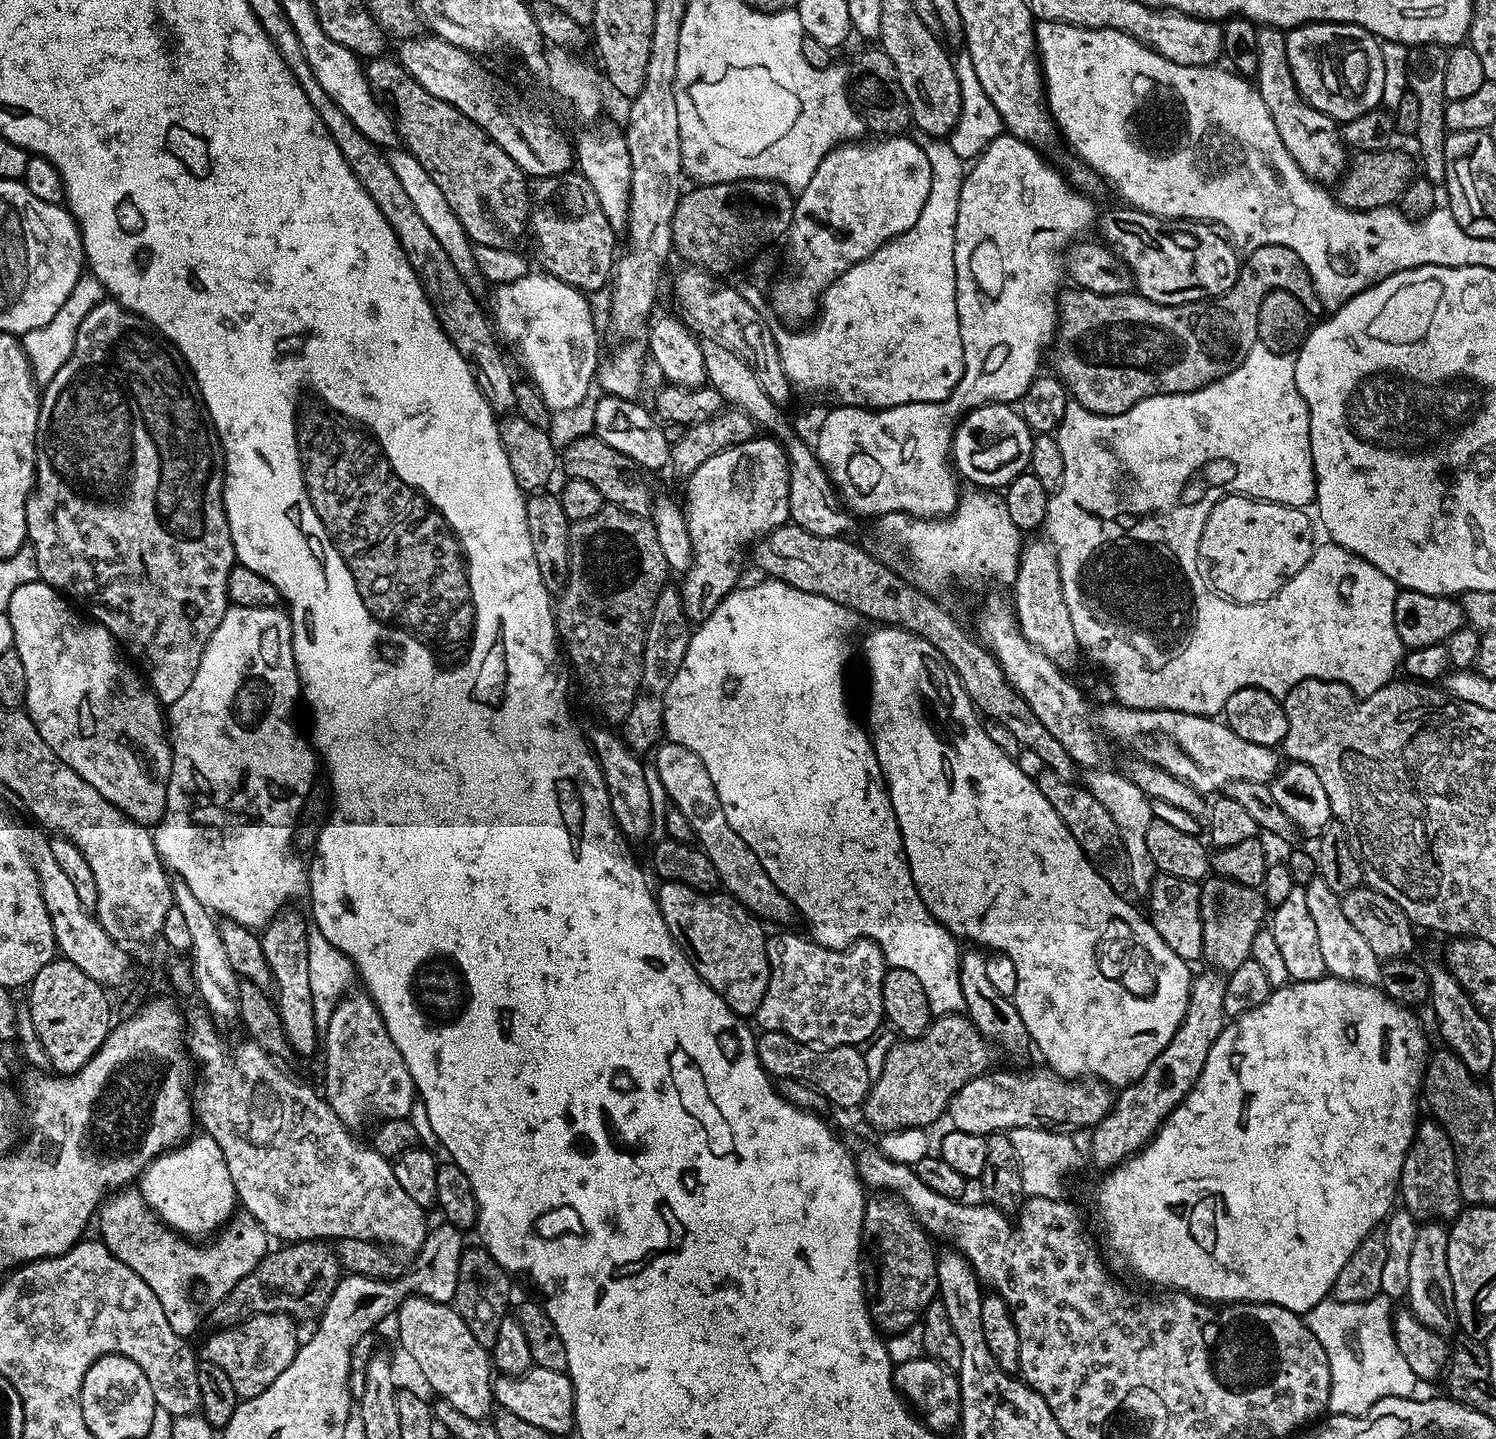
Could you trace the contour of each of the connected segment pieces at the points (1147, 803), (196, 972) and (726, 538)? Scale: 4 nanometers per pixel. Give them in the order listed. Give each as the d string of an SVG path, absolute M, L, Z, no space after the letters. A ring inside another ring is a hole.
M1104 766L1087 769L1082 776L1083 787L1088 789L1106 811L1110 818L1114 818L1114 826L1118 826L1118 834L1122 838L1122 846L1128 855L1128 873L1130 874L1130 888L1134 893L1146 894L1156 881L1158 875L1154 858L1150 858L1150 850L1146 850L1146 830L1152 821L1152 800L1145 792L1138 790L1134 782L1123 771L1107 772Z
M179 878L171 881L172 885L172 903L178 910L182 910L186 926L190 930L190 980L196 984L196 992L200 995L203 1007L206 1009L213 1021L220 1020L235 1021L240 1015L236 1005L236 995L240 989L241 977L237 976L234 968L230 966L229 955L226 954L223 945L222 935L219 933L218 920L213 913L209 912L198 898L186 886L186 882Z
M760 434L738 446L730 446L707 462L702 462L692 476L687 477L688 497L682 500L686 526L690 534L692 564L683 573L684 584L679 585L680 603L689 621L703 622L714 614L720 602L732 593L732 589L741 583L740 567L746 564L746 553L757 540L789 523L790 482L788 481L788 458L784 454L784 445L779 440Z

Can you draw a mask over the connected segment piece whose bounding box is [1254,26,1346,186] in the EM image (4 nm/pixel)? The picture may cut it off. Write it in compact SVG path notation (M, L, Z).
M1260 26L1255 29L1255 34L1254 83L1262 94L1262 102L1266 102L1266 110L1270 110L1270 118L1274 118L1274 126L1278 126L1282 146L1290 150L1290 158L1294 158L1294 162L1298 162L1300 169L1317 184L1335 185L1346 169L1346 158L1344 160L1346 145L1341 125L1300 97L1300 91L1294 82L1294 74L1290 74L1290 66L1286 58L1285 33L1278 28Z

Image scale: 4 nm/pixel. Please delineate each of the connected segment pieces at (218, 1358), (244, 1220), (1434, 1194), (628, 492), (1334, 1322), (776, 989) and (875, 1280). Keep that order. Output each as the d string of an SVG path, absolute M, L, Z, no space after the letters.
M281 1312L256 1314L234 1328L223 1329L224 1342L206 1342L206 1359L226 1370L241 1398L257 1396L294 1361L298 1347L296 1324L293 1317Z
M125 1186L109 1195L98 1209L98 1224L99 1220L101 1232L99 1235L102 1237L103 1243L109 1246L124 1244L124 1252L122 1251L124 1264L130 1266L130 1270L134 1270L134 1274L138 1274L138 1278L142 1278L142 1282L146 1282L146 1286L150 1286L150 1290L154 1290L158 1302L162 1302L162 1306L166 1310L166 1322L170 1322L174 1331L185 1338L191 1337L191 1332L200 1324L200 1312L196 1309L195 1302L192 1301L192 1284L201 1284L205 1294L211 1299L210 1301L217 1302L228 1294L242 1278L250 1274L251 1270L254 1270L270 1248L268 1245L270 1238L264 1228L245 1212L233 1215L219 1231L215 1237L217 1240L212 1245L206 1244L208 1242L193 1242L179 1234L173 1235L173 1240L160 1240L160 1231L165 1231L166 1225L145 1202L139 1187L136 1186Z
M1421 1119L1417 1123L1416 1139L1412 1141L1402 1162L1398 1192L1402 1197L1403 1207L1409 1210L1417 1221L1451 1222L1462 1211L1454 1146L1441 1124L1436 1123L1435 1119L1427 1119Z
M595 434L580 436L562 448L562 472L565 472L565 477L590 482L590 486L595 486L598 494L602 494L602 498L613 508L621 508L639 516L651 513L654 495L644 469Z
M1381 1294L1366 1302L1342 1302L1329 1298L1306 1314L1308 1329L1318 1338L1330 1366L1330 1398L1327 1411L1338 1416L1361 1416L1383 1396L1407 1396L1418 1387L1392 1333L1393 1301Z
M776 930L780 932L771 933L768 936L768 945L766 946L766 954L768 955L768 969L770 970L770 978L768 979L768 989L762 998L762 1006L758 1006L754 1020L763 1031L781 1032L790 1038L794 1038L803 1044L811 1044L813 1046L823 1046L825 1048L833 1048L834 1046L842 1046L843 1044L863 1045L863 1040L868 1040L876 1031L879 1030L880 1024L885 1023L884 1007L882 1006L882 982L886 965L884 963L884 952L877 946L873 940L855 940L850 948L827 948L816 943L815 940L807 935L799 936L796 932L788 932L792 930Z
M872 1194L867 1197L864 1205L864 1225L862 1226L862 1234L864 1235L862 1267L864 1269L864 1295L868 1302L868 1312L872 1315L872 1322L876 1325L881 1333L891 1334L893 1332L901 1332L910 1326L921 1323L924 1311L930 1306L932 1300L937 1299L938 1285L936 1283L936 1258L937 1253L932 1252L933 1237L929 1236L912 1214L912 1209L907 1208L904 1201L898 1196L891 1194Z

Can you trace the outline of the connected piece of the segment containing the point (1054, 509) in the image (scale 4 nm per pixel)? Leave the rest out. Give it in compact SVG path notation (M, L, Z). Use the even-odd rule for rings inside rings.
M1258 342L1237 368L1230 370L1230 374L1218 378L1213 384L1207 384L1193 392L1151 396L1130 406L1130 410L1122 414L1100 416L1096 412L1086 410L1076 400L1069 399L1063 419L1080 420L1080 448L1088 452L1088 460L1084 456L1076 456L1065 463L1060 487L1051 493L1048 502L1046 536L1056 549L1062 598L1065 599L1070 621L1073 622L1079 651L1083 654L1085 652L1112 679L1112 692L1121 705L1146 711L1184 711L1190 715L1215 717L1223 713L1226 698L1230 698L1230 694L1238 694L1238 690L1243 688L1266 690L1271 696L1284 698L1303 680L1333 680L1345 684L1350 691L1363 698L1382 690L1382 686L1397 679L1398 669L1406 651L1404 643L1398 638L1398 630L1394 630L1394 602L1398 589L1395 582L1386 578L1386 574L1382 574L1382 570L1370 566L1365 560L1356 564L1356 568L1352 568L1356 576L1288 576L1272 594L1256 600L1252 600L1252 590L1242 588L1243 577L1237 578L1237 584L1240 584L1238 590L1230 590L1230 594L1214 592L1214 596L1207 600L1200 595L1195 572L1189 576L1124 576L1124 572L1128 572L1128 552L1152 552L1152 548L1156 548L1156 540L1160 540L1160 548L1164 548L1164 543L1171 545L1179 553L1185 567L1192 569L1199 549L1198 542L1203 538L1202 526L1208 514L1208 507L1212 500L1220 496L1220 492L1255 490L1264 496L1272 496L1273 499L1291 501L1292 504L1308 500L1312 491L1316 489L1316 475L1312 469L1310 454L1310 410L1302 394L1298 394L1298 386L1294 382L1295 365L1295 359L1291 355L1275 352Z

